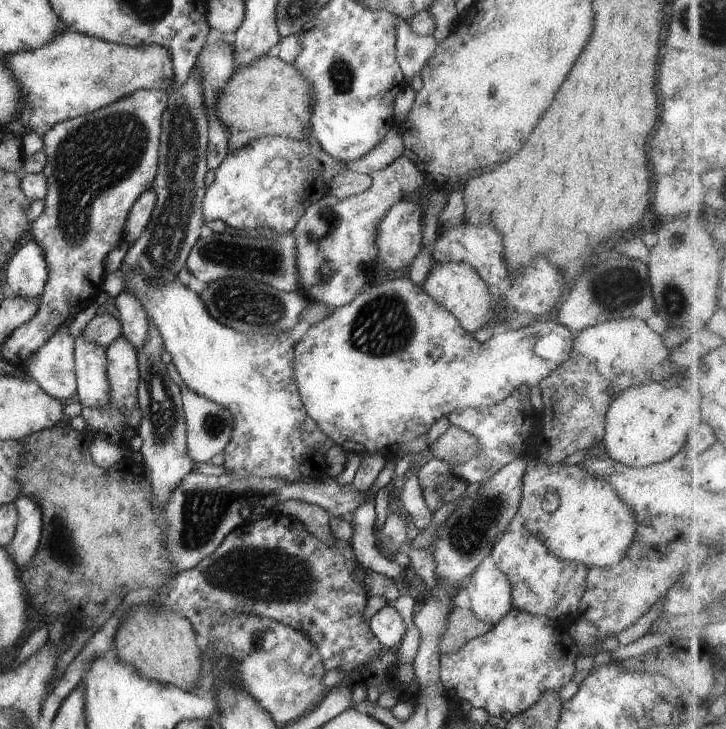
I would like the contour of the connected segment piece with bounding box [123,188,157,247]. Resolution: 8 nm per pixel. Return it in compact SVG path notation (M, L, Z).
M152 188L146 189L134 203L134 206L129 210L123 240L131 247L135 240L143 233L143 230L148 226L148 221L151 217L152 209L154 208L157 196Z

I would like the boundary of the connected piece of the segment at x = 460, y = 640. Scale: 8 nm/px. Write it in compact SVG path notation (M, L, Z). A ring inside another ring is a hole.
M454 607L447 616L445 631L439 640L440 656L460 650L466 642L488 632L493 625L478 620L470 610Z

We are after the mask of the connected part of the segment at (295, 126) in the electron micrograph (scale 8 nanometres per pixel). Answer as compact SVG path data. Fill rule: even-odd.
M276 53L263 56L261 59L255 61L252 65L247 67L235 67L232 78L227 81L226 86L222 89L217 102L217 115L221 118L221 121L226 125L229 136L229 147L234 149L242 148L246 146L250 141L256 140L258 137L266 135L290 137L296 140L307 139L312 136L313 132L310 124L311 110L315 103L315 90L311 87L311 82L306 78L305 74L302 74L293 64L284 62Z

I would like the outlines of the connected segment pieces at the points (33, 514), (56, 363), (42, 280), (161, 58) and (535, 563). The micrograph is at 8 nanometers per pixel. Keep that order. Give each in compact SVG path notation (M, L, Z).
M22 493L13 502L19 514L16 532L6 549L14 562L21 568L35 556L44 528L43 512L34 495Z
M71 319L50 337L33 355L29 356L21 366L28 368L26 376L34 379L44 392L64 402L64 404L75 399L77 394L77 376L75 375L75 339L68 334L68 327L74 321Z
M28 237L10 257L6 268L6 286L14 297L39 300L48 278L48 267L40 245Z
M63 28L62 33L39 49L5 55L5 61L21 84L23 105L16 122L4 130L14 130L21 136L32 132L43 136L49 128L60 121L90 114L140 89L168 91L175 80L170 51L167 48L158 45L131 47L111 43L69 28Z
M528 527L503 532L489 554L498 570L509 578L513 608L557 622L577 613L586 588L588 568L558 558Z

